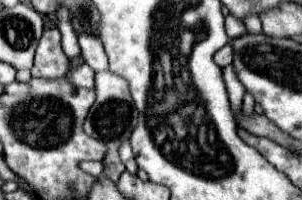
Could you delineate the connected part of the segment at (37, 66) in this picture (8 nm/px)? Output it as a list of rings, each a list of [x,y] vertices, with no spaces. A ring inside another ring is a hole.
[[[44,30],[40,44],[36,48],[36,60],[32,66],[32,76],[38,78],[58,78],[68,70],[68,58],[60,48],[60,30]]]

